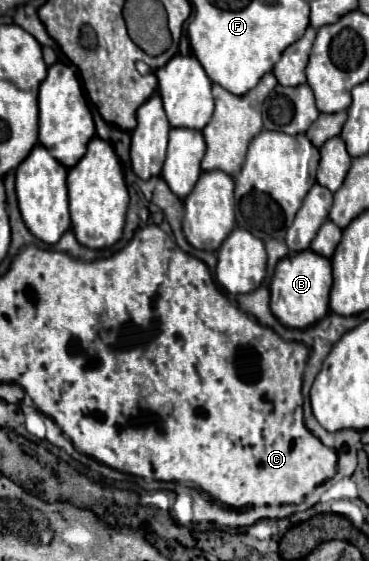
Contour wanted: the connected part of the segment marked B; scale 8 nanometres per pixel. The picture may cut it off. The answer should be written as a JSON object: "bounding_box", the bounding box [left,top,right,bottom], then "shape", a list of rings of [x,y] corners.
{"bounding_box":[270,250,332,328],"shape":[[[302,250],[282,258],[276,264],[276,272],[270,282],[270,310],[288,328],[306,328],[324,318],[328,312],[328,294],[332,286],[330,260],[314,254],[314,250]]]}

